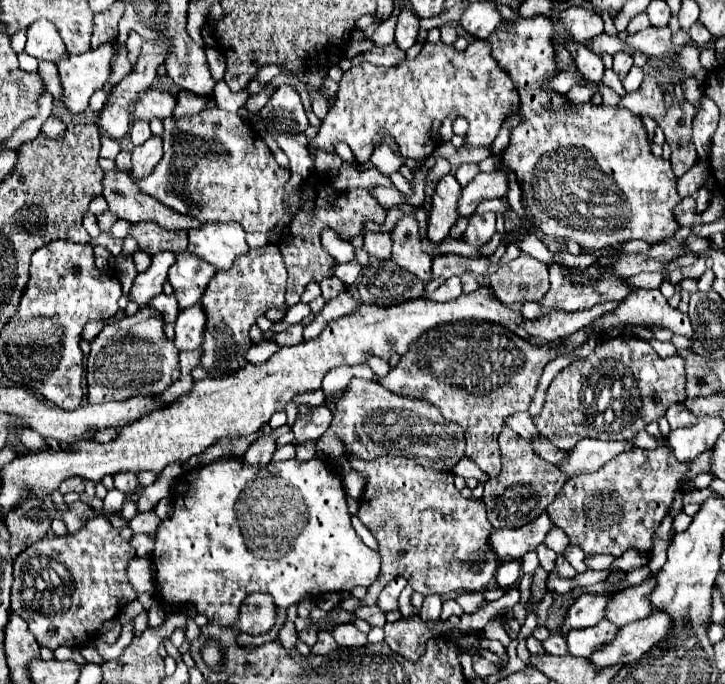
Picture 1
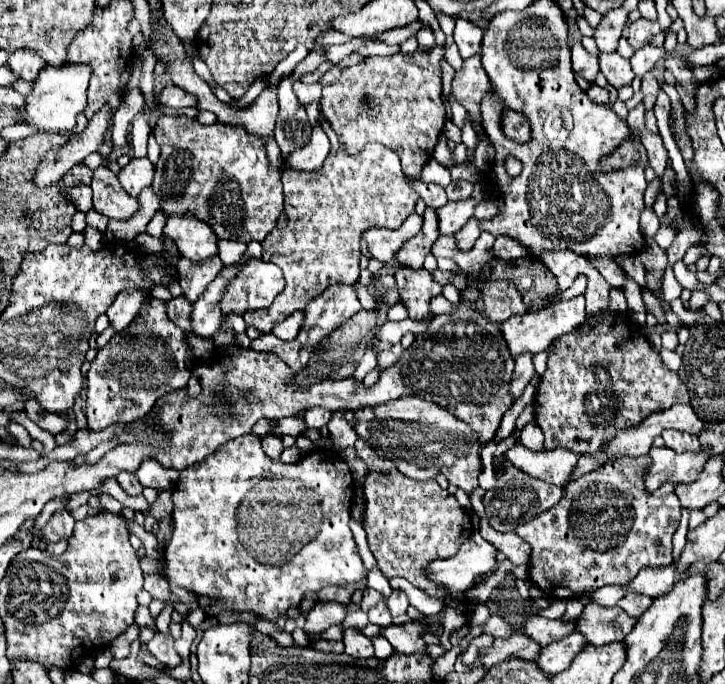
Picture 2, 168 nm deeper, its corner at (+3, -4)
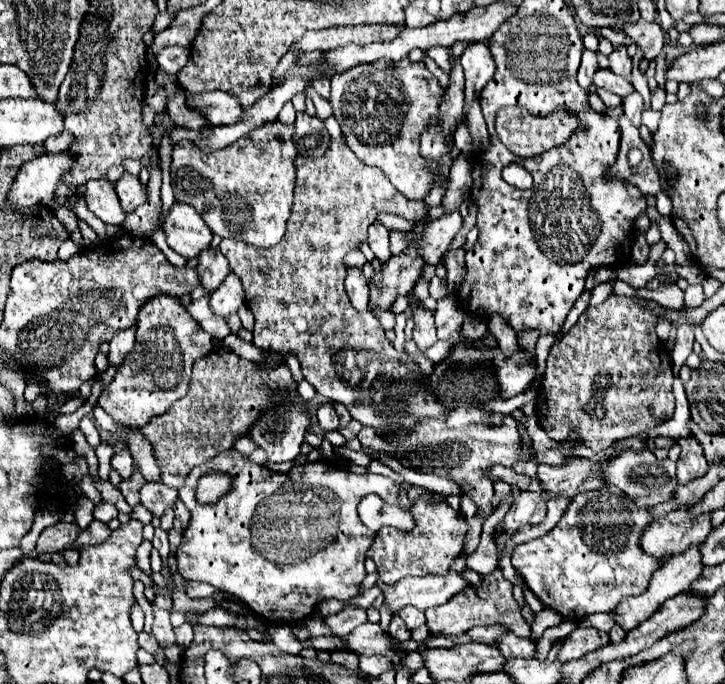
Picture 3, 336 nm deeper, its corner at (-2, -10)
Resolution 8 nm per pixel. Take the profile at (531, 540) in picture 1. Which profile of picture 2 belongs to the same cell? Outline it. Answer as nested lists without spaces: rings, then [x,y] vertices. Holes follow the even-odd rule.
[[[478,530],[472,532],[468,542],[458,550],[456,556],[448,560],[434,560],[424,568],[424,576],[446,592],[446,596],[456,598],[474,586],[474,578],[480,574],[490,574],[496,568],[496,548],[486,542]]]

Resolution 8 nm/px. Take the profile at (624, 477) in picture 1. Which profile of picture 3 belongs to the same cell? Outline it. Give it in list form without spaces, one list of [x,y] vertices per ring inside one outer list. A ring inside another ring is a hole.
[[[617,488],[579,492],[553,530],[515,546],[511,562],[547,608],[579,620],[593,612],[613,610],[623,598],[645,592],[653,572],[663,566],[641,548],[641,536],[649,524],[649,508],[637,508]]]

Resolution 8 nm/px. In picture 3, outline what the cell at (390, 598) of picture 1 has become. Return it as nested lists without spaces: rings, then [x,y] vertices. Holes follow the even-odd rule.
[[[401,608],[399,616],[403,618],[403,622],[407,624],[407,628],[409,628],[409,630],[413,630],[413,628],[417,628],[417,626],[421,626],[421,624],[425,622],[423,612],[421,612],[421,610],[417,610],[417,608]]]

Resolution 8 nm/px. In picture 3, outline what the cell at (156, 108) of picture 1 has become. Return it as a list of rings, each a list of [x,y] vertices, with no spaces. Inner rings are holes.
[[[185,92],[185,96],[189,96],[189,108],[197,108],[197,112],[205,112],[205,116],[209,116],[209,122],[213,126],[235,124],[241,118],[241,106],[227,92],[201,92],[197,96]]]

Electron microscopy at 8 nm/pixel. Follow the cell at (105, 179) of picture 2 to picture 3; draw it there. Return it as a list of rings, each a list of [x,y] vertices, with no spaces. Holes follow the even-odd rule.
[[[89,180],[89,186],[85,188],[85,202],[89,210],[101,218],[105,224],[123,224],[127,212],[121,208],[121,202],[117,200],[115,186],[107,180]]]

